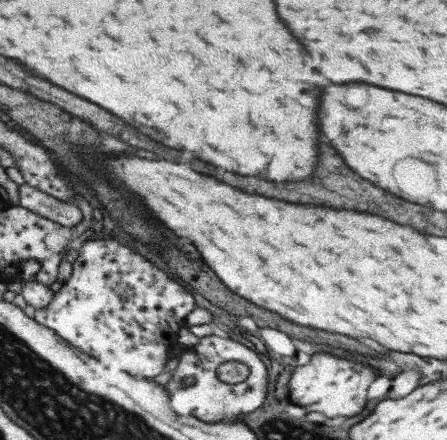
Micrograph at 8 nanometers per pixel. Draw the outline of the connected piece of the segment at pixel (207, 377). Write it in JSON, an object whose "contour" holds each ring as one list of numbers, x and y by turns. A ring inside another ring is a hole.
{"contour":[[203,336,203,338,199,338,197,344,191,346,191,350,187,350,185,354,179,356,179,364,177,364,173,376,169,378,169,382,165,384,165,390,175,400,177,398,193,400,191,414,197,414,199,422,217,422,217,420,235,420,241,414,259,410,259,406,263,406,263,402,265,402,265,384,267,384,265,366,259,362,259,356,253,350,249,350,243,344,237,344,229,338,225,340,225,338,217,338,217,336],[229,360,243,362,249,368,249,376,243,382,223,384,221,380,217,380,217,366,221,366,223,362,229,362],[185,378,193,378,193,384,183,386,181,382]]}

